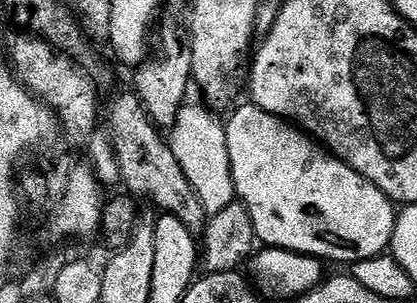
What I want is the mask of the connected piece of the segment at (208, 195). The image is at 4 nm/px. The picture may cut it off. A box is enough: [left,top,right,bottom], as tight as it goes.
[168,105,236,216]

